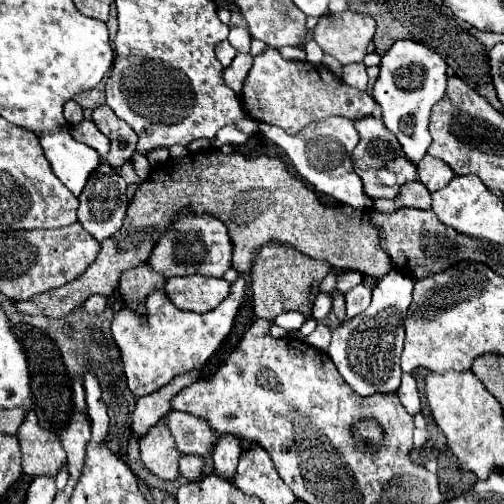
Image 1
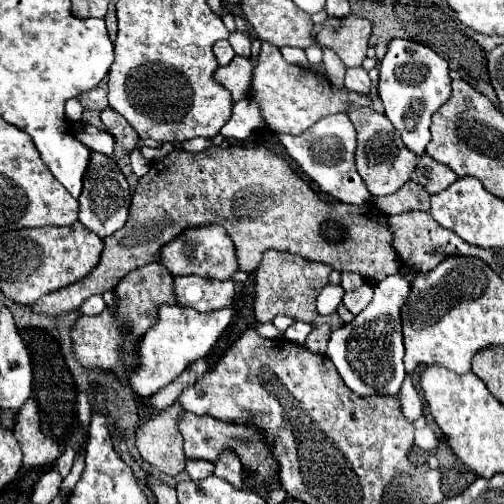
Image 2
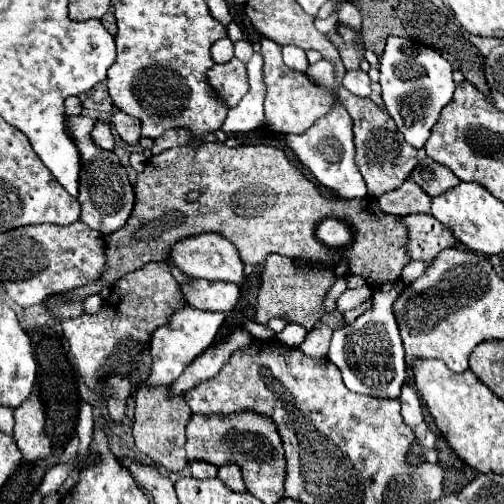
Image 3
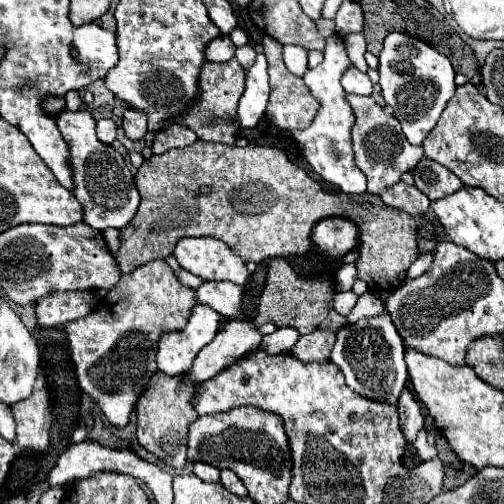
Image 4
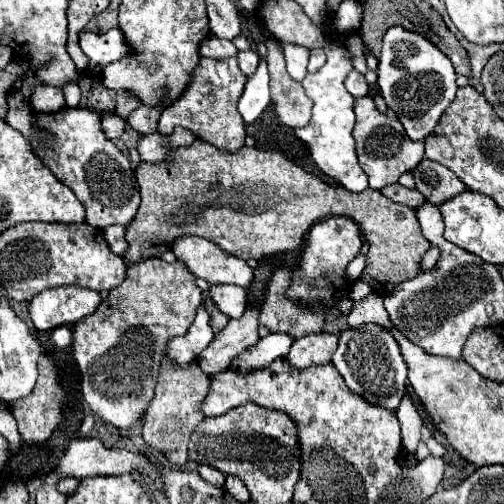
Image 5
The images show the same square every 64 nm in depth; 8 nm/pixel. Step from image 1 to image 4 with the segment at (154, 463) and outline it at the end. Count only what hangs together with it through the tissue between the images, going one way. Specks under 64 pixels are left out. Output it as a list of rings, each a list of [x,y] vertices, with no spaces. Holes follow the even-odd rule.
[[[154,374],[148,382],[148,388],[140,394],[136,402],[136,440],[142,448],[156,454],[162,462],[172,468],[182,468],[186,464],[186,436],[192,420],[198,418],[192,408],[192,398],[196,386],[180,384],[180,376],[170,378],[164,374]]]

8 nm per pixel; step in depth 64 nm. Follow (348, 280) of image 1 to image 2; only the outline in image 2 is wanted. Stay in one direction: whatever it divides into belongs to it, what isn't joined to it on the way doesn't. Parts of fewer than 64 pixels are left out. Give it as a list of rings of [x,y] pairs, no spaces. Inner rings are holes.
[[[342,272],[342,280],[340,280],[340,286],[348,292],[348,290],[356,290],[358,286],[364,284],[364,278],[360,274],[354,274],[354,272]]]

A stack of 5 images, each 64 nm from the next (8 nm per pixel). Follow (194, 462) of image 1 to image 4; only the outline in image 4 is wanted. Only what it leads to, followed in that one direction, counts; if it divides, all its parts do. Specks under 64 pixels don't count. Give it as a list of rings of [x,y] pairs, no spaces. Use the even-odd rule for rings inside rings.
[[[196,462],[194,474],[204,482],[220,482],[220,470],[212,464],[206,464],[206,462]]]

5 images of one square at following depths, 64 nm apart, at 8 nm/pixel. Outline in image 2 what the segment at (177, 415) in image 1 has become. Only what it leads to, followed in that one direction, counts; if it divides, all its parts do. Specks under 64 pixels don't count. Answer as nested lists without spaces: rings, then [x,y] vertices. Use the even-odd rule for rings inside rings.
[[[182,412],[176,428],[180,430],[180,434],[184,438],[186,458],[200,458],[200,460],[216,462],[216,458],[220,456],[220,452],[224,448],[232,448],[238,454],[240,462],[244,462],[244,466],[248,466],[248,470],[252,470],[252,474],[256,472],[256,480],[262,482],[262,480],[268,480],[270,476],[278,476],[278,464],[272,458],[268,444],[264,444],[260,432],[254,428],[220,422],[220,420],[214,420],[212,416],[196,416],[192,412]]]

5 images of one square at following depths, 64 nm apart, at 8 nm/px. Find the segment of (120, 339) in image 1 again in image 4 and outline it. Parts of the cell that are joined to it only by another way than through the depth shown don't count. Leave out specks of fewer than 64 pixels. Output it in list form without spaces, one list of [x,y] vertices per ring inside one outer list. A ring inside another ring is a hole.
[[[196,304],[190,312],[188,326],[178,332],[164,332],[158,340],[156,364],[166,376],[188,372],[196,354],[212,342],[220,326],[220,314],[208,306]]]

